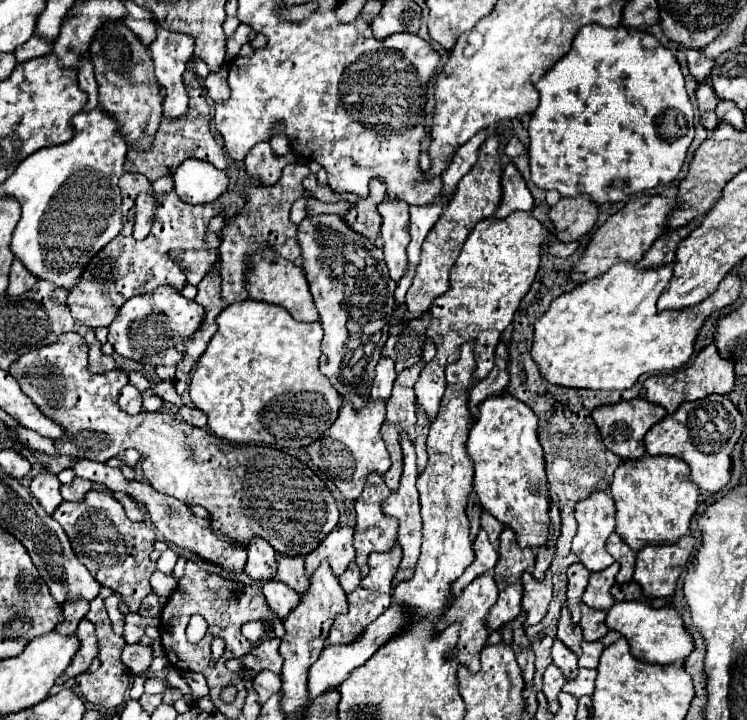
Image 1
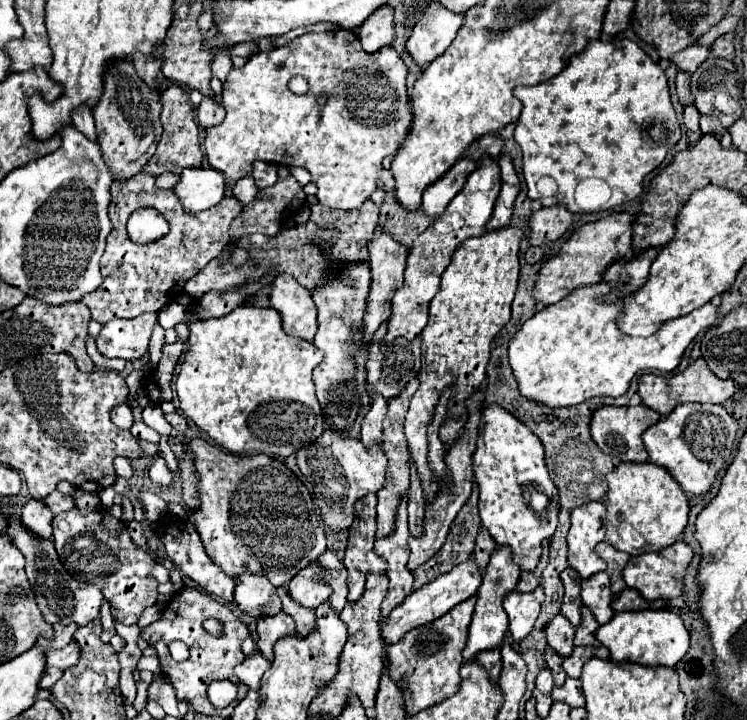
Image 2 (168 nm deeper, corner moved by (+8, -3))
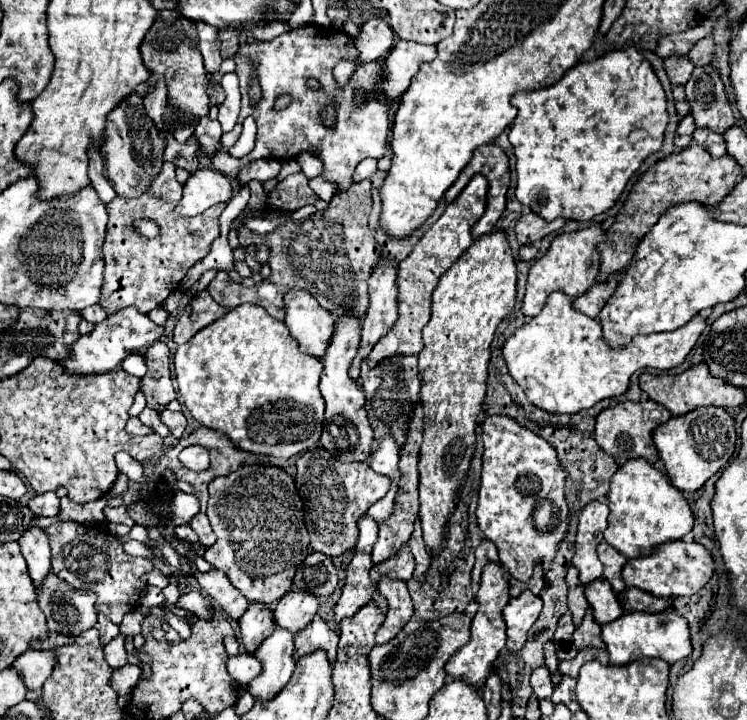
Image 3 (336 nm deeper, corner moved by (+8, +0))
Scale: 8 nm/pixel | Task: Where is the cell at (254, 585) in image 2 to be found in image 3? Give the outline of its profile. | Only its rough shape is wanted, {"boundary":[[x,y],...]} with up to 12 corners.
{"boundary":[[250,603],[238,619],[242,645],[254,653],[276,629],[274,611]]}

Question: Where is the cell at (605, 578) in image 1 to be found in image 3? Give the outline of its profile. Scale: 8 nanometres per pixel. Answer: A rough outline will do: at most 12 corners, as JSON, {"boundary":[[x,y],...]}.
{"boundary":[[600,577],[584,587],[594,619],[606,625],[624,611],[610,583]]}

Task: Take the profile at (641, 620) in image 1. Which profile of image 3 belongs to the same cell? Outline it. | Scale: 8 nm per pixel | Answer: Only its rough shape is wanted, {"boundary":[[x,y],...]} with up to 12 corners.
{"boundary":[[672,607],[624,613],[602,627],[610,665],[692,653],[688,621]]}

